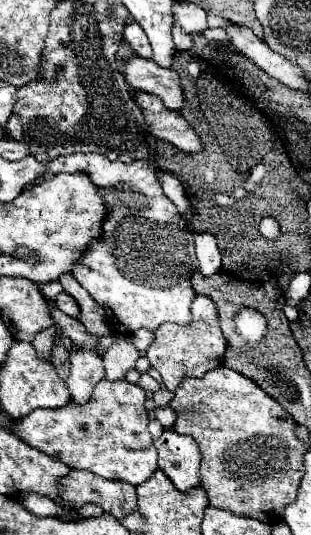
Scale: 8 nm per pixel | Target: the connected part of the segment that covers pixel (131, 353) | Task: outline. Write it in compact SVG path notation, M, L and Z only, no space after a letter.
M120 336L120 344L112 344L106 350L104 366L106 366L106 378L118 380L124 378L130 368L134 368L134 362L140 358L140 352L130 342L128 336Z

